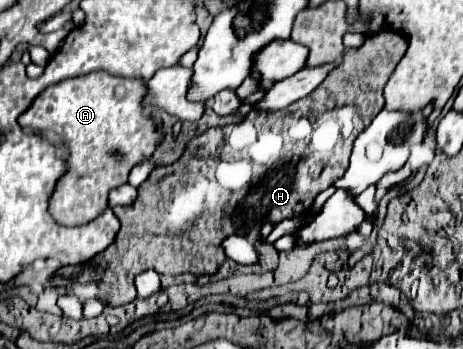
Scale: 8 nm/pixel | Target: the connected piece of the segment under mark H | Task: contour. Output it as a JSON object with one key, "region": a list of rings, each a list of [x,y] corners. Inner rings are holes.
{"region":[[[397,32],[373,34],[365,40],[361,48],[347,50],[341,58],[341,66],[329,72],[327,78],[321,82],[321,86],[317,86],[317,90],[313,90],[313,94],[309,94],[307,98],[295,102],[287,110],[275,112],[251,110],[240,123],[232,125],[232,132],[227,140],[232,147],[232,160],[219,162],[219,150],[223,142],[217,140],[217,130],[207,130],[203,136],[191,140],[177,162],[169,166],[159,166],[149,174],[149,178],[139,186],[139,196],[131,206],[115,208],[115,214],[121,222],[121,230],[115,242],[89,262],[77,266],[61,266],[55,272],[55,278],[73,280],[85,268],[97,268],[101,270],[99,288],[107,292],[105,294],[107,304],[123,306],[137,296],[135,276],[139,276],[147,268],[171,276],[183,272],[215,274],[217,268],[225,262],[225,254],[221,246],[225,238],[233,234],[247,236],[253,228],[259,230],[267,222],[275,226],[285,218],[307,216],[311,212],[317,194],[321,194],[325,188],[329,188],[335,180],[339,180],[345,174],[349,166],[353,140],[357,138],[357,134],[361,134],[361,130],[365,130],[365,126],[369,126],[373,114],[377,114],[377,110],[383,108],[383,86],[389,80],[389,74],[397,66],[399,58],[405,54],[405,50],[407,50],[407,38],[403,34]],[[307,122],[311,124],[311,132],[307,136],[289,138],[289,130],[293,126],[303,126]]]}

